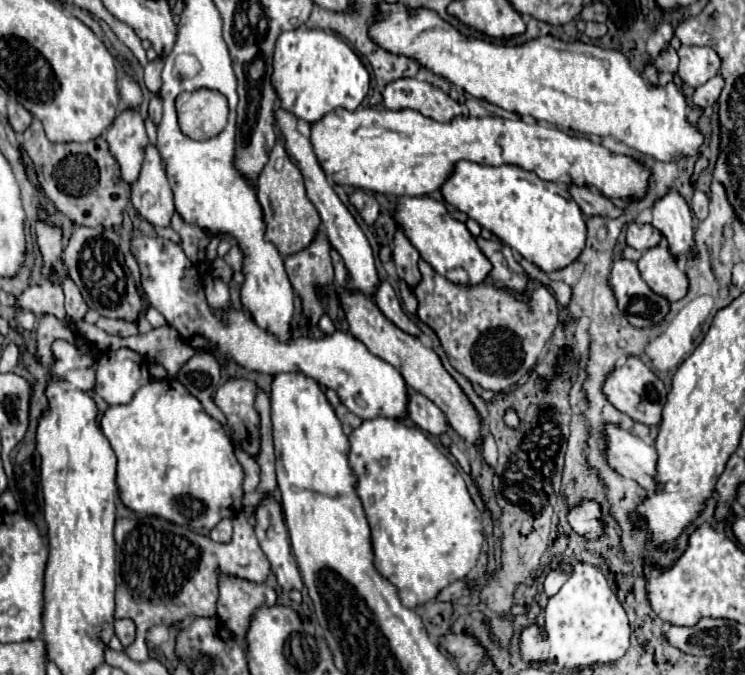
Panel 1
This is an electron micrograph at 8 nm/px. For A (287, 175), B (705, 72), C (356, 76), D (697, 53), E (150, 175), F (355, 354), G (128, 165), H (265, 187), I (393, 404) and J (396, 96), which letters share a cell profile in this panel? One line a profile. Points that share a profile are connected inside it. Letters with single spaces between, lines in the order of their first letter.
A H
B D
C
E
F I
G
J

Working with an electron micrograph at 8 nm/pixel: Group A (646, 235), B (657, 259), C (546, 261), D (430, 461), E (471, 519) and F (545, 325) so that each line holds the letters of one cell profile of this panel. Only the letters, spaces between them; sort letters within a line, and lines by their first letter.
A
B
C
D E
F

